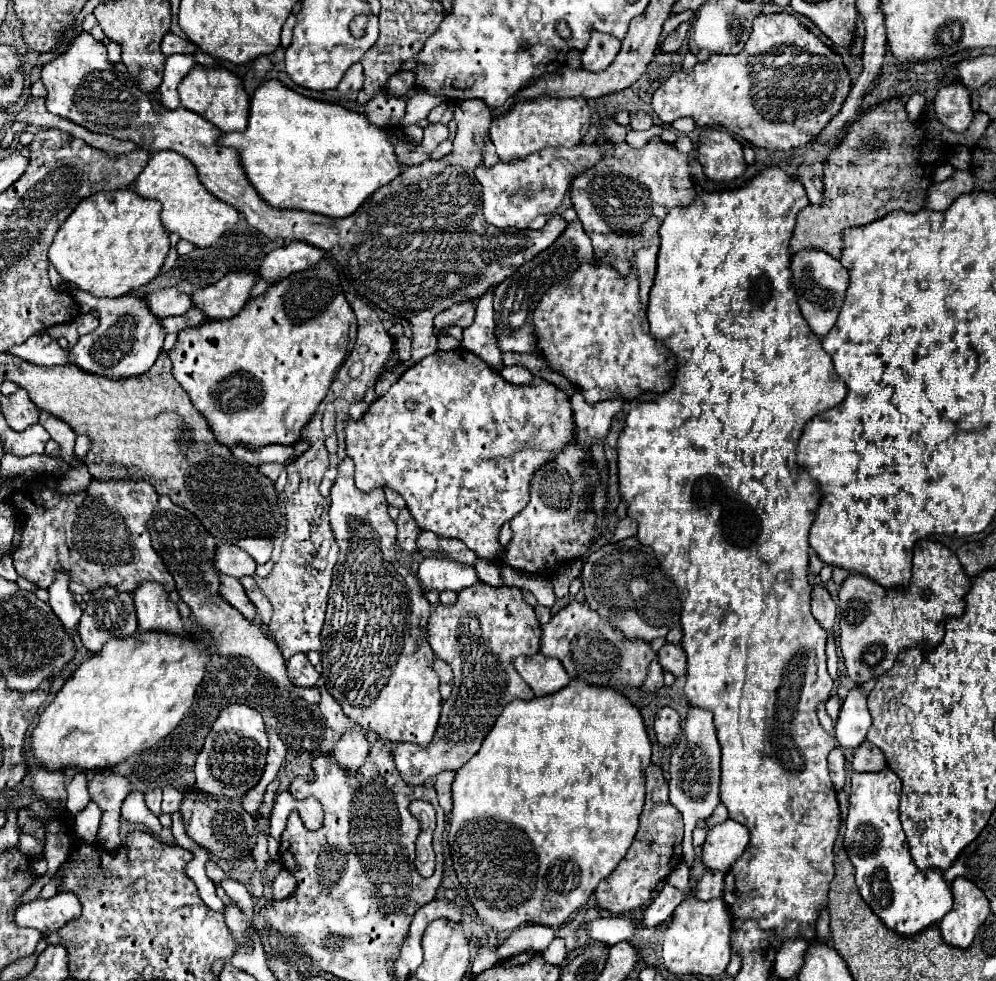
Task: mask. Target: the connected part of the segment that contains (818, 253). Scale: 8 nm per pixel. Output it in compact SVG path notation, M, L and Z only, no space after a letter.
M823 250L797 252L793 256L791 270L793 270L793 282L795 282L801 314L805 316L807 324L811 326L811 330L817 336L823 338L835 326L837 314L839 314L841 306L843 306L845 292L847 292L847 286L849 286L849 274L841 266L841 262L837 262L833 256L829 256Z

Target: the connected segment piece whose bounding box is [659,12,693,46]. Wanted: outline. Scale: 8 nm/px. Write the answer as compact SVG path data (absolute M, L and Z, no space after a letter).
M681 12L681 14L671 14L671 18L663 24L663 32L661 32L661 38L659 38L659 46L661 46L661 42L679 26L679 24L683 24L685 20L691 20L693 18L693 14L691 12Z

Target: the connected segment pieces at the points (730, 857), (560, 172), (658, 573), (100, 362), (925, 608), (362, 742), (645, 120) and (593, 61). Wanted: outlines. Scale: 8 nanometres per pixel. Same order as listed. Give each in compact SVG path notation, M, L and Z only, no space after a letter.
M725 820L723 824L717 824L709 828L705 844L703 844L703 864L709 870L727 872L731 864L743 854L749 842L749 832L743 824L735 820Z
M595 142L591 146L579 144L573 148L545 148L529 154L523 160L513 162L497 162L493 168L477 166L475 178L481 184L483 198L483 214L489 224L499 228L517 228L525 230L529 222L539 214L553 214L561 204L571 180L591 168L605 152L609 144Z
M637 538L609 542L591 552L583 562L579 578L583 582L585 600L591 610L607 618L611 626L627 634L627 638L651 642L653 638L667 636L667 632L679 624L679 588L661 570L655 552L649 546L637 542Z
M79 290L75 294L75 302L79 304L81 312L87 312L87 308L97 310L101 324L91 334L79 336L79 340L67 348L69 350L67 364L71 366L75 364L83 368L83 372L99 374L111 380L141 376L151 368L151 364L161 354L165 332L163 332L161 320L157 320L151 314L143 298L133 294L121 296L121 298L97 298L89 292Z
M919 540L913 548L913 576L909 580L907 588L889 588L885 590L871 578L863 574L849 574L841 588L839 588L839 642L841 642L841 652L843 660L847 666L847 674L855 684L869 682L875 676L885 674L901 648L911 648L917 646L921 650L931 650L935 648L945 634L945 620L947 616L953 614L963 614L965 612L965 594L971 588L971 580L961 568L957 556L945 548L939 542L931 540Z
M359 730L345 732L333 750L335 760L349 772L357 772L363 766L367 754L369 754L369 742L365 732Z
M641 110L631 112L631 128L633 130L649 130L653 126L653 118Z
M592 30L591 40L585 52L581 54L581 68L589 72L601 72L615 60L619 50L621 50L621 42L615 36Z

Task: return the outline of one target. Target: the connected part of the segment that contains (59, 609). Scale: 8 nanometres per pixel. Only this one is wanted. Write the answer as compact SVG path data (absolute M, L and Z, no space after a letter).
M59 572L57 580L49 588L49 606L53 608L55 616L63 622L63 628L67 628L67 632L73 634L83 612L73 600L73 594L69 590L69 578L63 572Z

